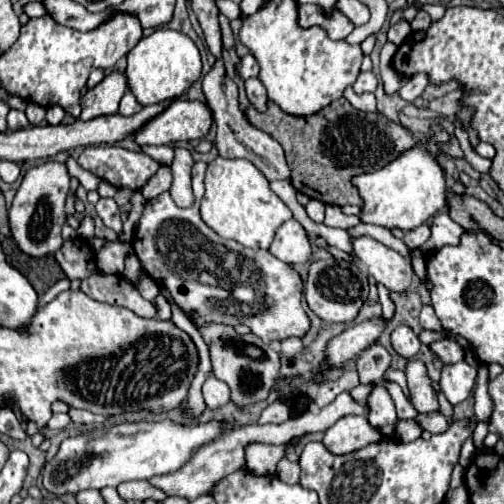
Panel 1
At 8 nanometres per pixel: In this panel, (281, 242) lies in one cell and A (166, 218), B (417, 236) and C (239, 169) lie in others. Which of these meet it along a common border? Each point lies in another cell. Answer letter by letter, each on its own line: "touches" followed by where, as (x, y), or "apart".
A: touches (279, 258)
B: apart
C: touches (276, 231)

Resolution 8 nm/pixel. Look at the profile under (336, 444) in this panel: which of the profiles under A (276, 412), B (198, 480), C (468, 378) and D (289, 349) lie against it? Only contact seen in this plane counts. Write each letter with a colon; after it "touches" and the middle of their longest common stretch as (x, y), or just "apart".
A: apart
B: touches (344, 416)
C: apart
D: apart

